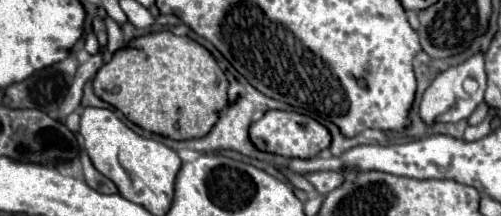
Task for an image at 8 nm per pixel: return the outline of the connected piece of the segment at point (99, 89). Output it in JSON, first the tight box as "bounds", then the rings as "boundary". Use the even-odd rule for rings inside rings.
{"bounds":[94,31,228,139],"boundary":[[[170,31],[136,37],[104,63],[94,81],[94,93],[120,109],[134,125],[170,139],[204,137],[228,105],[228,81],[208,49]]]}

